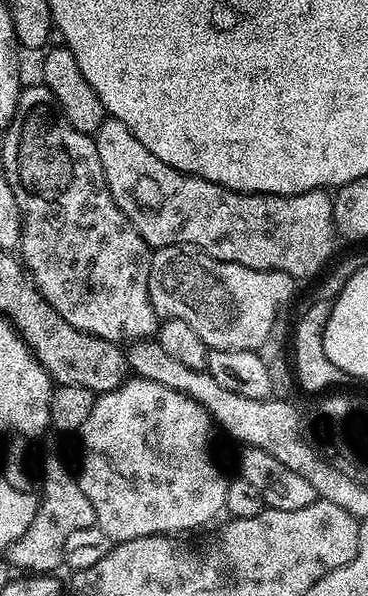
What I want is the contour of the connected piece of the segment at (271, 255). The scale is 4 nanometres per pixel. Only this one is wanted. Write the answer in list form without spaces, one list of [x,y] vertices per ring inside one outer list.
[[[108,116],[103,120],[103,124],[99,124],[97,133],[92,135],[92,140],[97,146],[99,164],[103,164],[103,176],[107,180],[115,204],[127,216],[127,220],[131,220],[131,224],[139,232],[139,236],[143,236],[143,240],[151,248],[163,246],[196,248],[203,251],[204,254],[209,254],[212,258],[218,258],[224,262],[243,264],[247,268],[255,268],[256,270],[282,270],[284,274],[290,274],[293,279],[301,280],[301,278],[309,278],[312,274],[319,273],[324,268],[325,261],[332,256],[333,245],[339,242],[339,235],[333,223],[333,199],[325,190],[308,190],[302,194],[240,194],[234,190],[228,190],[214,182],[184,174],[167,164],[163,164],[163,160],[159,160],[159,156],[147,152],[147,148],[143,148],[143,144],[139,144],[139,140],[135,140],[131,128],[127,128],[127,124],[123,124],[123,120],[115,120]]]

